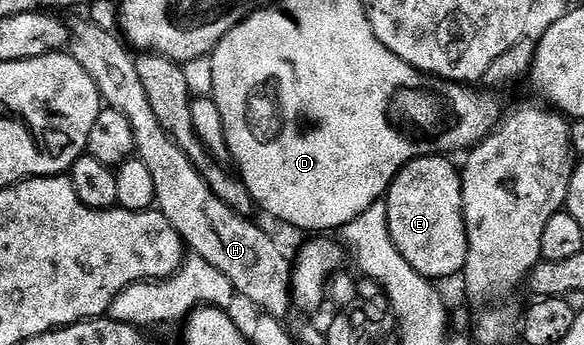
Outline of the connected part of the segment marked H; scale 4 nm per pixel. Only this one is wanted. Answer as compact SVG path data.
M84 21L84 23L72 23L70 27L70 34L68 37L68 43L66 46L67 54L74 57L74 61L78 61L78 65L82 65L82 69L86 69L86 73L90 73L90 81L94 81L94 85L98 89L101 100L111 110L122 113L122 117L126 117L126 121L130 125L132 130L132 142L134 144L135 154L138 159L145 163L146 169L150 171L151 180L154 181L154 193L156 194L155 206L160 212L166 217L166 221L170 221L170 225L178 234L180 238L184 240L184 246L195 258L201 259L202 261L210 261L210 265L214 265L214 269L218 269L218 273L226 273L226 277L231 281L232 286L236 289L237 295L245 295L248 297L254 305L256 305L260 311L264 312L265 315L272 316L276 320L283 320L285 318L284 314L288 310L292 311L294 304L292 299L292 275L293 275L293 264L289 262L286 257L282 257L277 247L274 246L273 242L270 241L270 237L266 235L257 227L257 224L253 222L251 218L239 215L234 209L230 209L230 205L226 205L223 201L213 193L210 189L210 185L206 185L206 181L198 173L198 169L192 164L191 161L186 157L186 153L182 153L182 149L177 143L166 133L166 129L162 129L162 125L158 121L158 117L154 117L154 108L150 105L150 97L146 97L146 89L142 89L142 80L138 78L138 69L136 68L136 60L134 58L133 52L129 50L126 46L125 40L121 38L115 30L107 31L106 28L102 27L99 22Z

